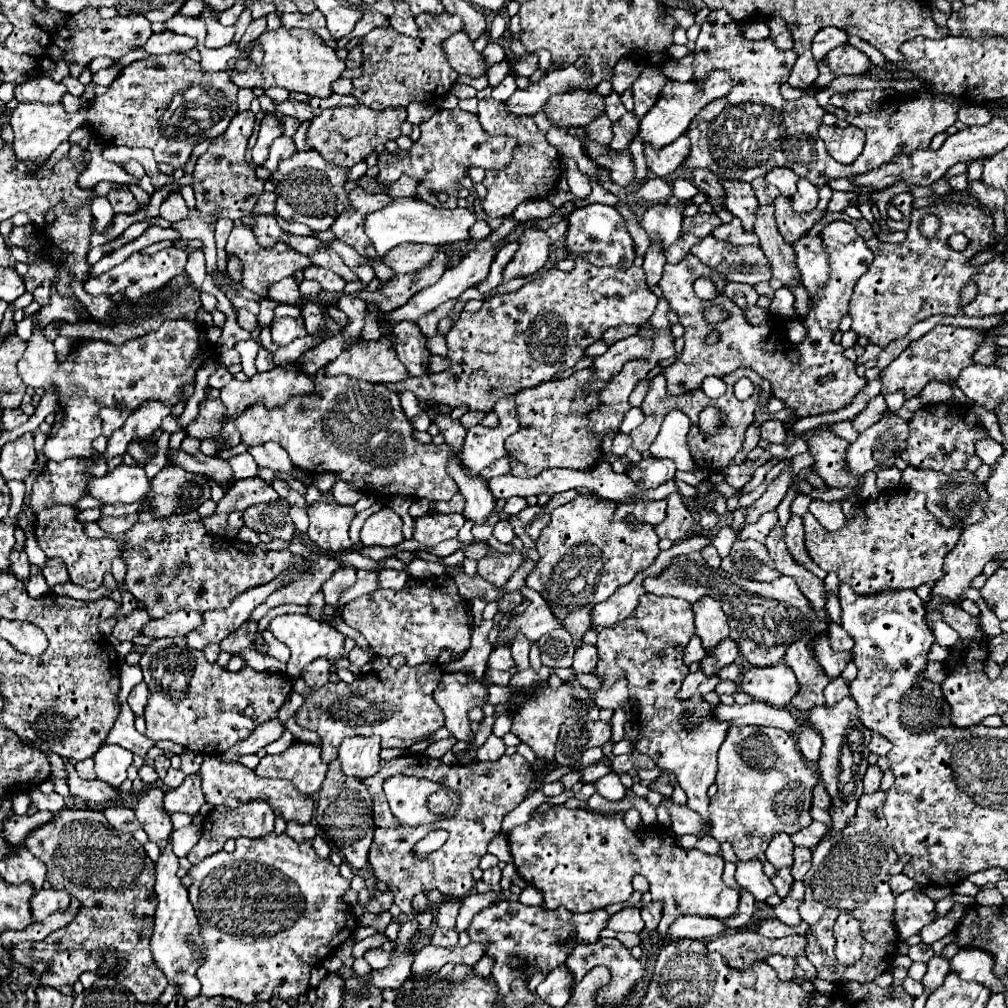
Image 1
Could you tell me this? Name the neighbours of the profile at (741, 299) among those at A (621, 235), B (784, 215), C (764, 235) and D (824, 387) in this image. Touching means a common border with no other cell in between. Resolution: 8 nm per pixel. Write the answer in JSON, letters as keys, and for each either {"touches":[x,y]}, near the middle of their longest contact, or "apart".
{"A":"apart","B":"apart","C":"apart","D":{"touches":[730,298]}}

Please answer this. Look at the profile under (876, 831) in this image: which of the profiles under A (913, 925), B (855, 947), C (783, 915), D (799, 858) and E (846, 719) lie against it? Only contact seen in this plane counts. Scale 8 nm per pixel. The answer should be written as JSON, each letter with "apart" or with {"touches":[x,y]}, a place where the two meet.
{"A":{"touches":[894,921]},"B":{"touches":[835,938]},"C":{"touches":[801,902]},"D":{"touches":[810,867]},"E":{"touches":[850,819]}}

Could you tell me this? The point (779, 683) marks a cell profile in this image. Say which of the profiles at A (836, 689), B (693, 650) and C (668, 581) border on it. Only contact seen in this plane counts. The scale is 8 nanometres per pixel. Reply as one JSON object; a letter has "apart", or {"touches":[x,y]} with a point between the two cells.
{"A":"apart","B":"apart","C":{"touches":[765,666]}}

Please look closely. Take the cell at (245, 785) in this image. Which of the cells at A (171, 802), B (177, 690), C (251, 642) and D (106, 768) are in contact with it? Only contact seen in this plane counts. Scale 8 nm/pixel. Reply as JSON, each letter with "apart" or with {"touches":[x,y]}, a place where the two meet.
{"A":{"touches":[201,786]},"B":{"touches":[211,755]},"C":"apart","D":"apart"}

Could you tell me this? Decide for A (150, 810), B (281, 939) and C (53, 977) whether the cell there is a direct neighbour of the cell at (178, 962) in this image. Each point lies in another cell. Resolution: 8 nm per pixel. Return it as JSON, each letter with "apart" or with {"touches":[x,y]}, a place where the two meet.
{"A":{"touches":[166,845]},"B":{"touches":[196,918]},"C":{"touches":[153,928]}}

